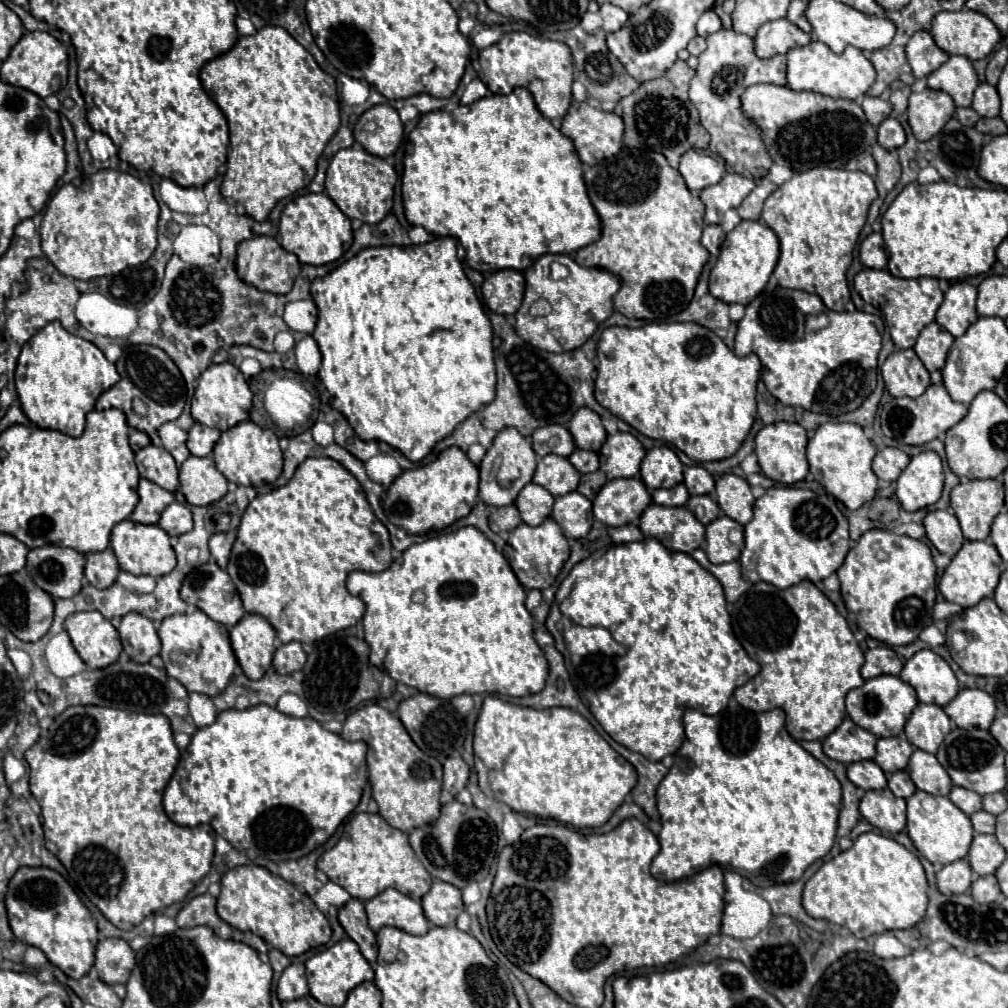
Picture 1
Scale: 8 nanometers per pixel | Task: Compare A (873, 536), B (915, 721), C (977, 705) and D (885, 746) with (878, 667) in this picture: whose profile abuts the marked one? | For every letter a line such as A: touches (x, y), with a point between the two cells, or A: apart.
A: touches (884, 644)
B: apart
C: apart
D: apart

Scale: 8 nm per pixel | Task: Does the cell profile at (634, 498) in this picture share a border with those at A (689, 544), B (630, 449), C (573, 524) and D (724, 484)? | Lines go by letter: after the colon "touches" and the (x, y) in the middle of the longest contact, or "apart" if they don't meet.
A: touches (643, 511)
B: touches (623, 477)
C: touches (592, 512)
D: apart

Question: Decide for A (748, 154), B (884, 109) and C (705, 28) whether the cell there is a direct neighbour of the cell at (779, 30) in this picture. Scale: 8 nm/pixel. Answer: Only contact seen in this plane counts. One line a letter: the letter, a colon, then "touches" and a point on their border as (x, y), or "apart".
A: touches (762, 57)
B: apart
C: apart

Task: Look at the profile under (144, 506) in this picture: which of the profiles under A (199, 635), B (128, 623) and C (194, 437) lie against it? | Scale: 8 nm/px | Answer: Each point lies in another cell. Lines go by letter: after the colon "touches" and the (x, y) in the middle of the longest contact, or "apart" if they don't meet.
A: apart
B: apart
C: apart

